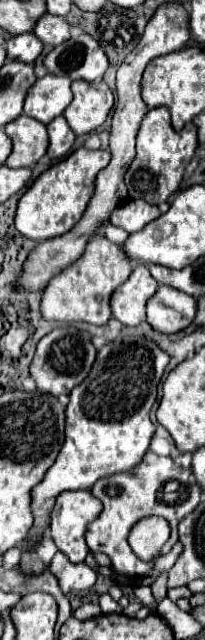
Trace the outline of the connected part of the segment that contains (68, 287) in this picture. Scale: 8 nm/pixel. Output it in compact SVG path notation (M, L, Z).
M96 235L90 239L84 255L46 285L42 295L42 317L60 323L106 325L112 317L110 295L118 285L122 285L122 281L128 279L130 273L132 265L124 251L120 251L120 245L114 245L106 237Z

